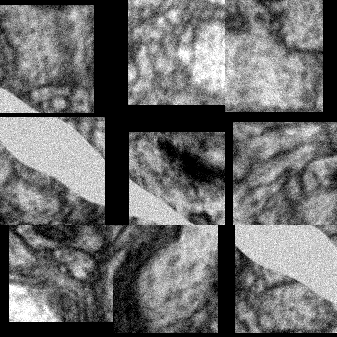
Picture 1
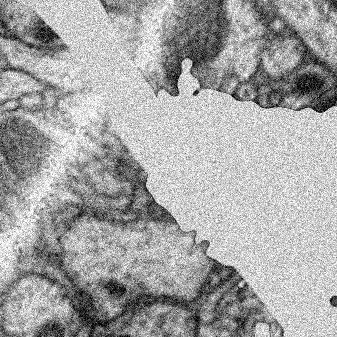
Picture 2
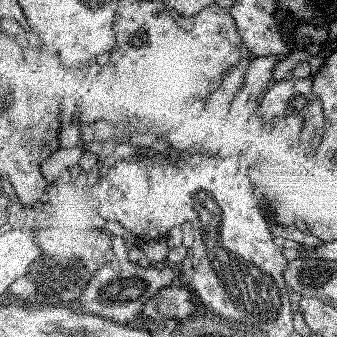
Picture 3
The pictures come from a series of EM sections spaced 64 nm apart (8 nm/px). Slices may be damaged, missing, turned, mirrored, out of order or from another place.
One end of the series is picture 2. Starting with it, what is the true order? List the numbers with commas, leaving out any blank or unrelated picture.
2, 3, 1

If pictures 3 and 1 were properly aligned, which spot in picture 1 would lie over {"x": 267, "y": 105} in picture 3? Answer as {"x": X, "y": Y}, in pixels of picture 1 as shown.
{"x": 325, "y": 164}

